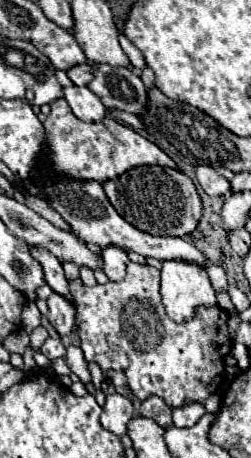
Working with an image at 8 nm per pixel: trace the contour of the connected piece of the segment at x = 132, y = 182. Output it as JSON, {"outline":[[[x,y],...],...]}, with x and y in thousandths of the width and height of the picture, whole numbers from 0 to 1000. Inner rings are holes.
{"outline":[[[546,362],[482,384],[458,384],[410,397],[410,415],[450,445],[450,454],[490,472],[522,493],[602,515],[753,515],[801,480],[801,432],[777,415],[777,402],[753,384],[689,367],[641,362]]]}

